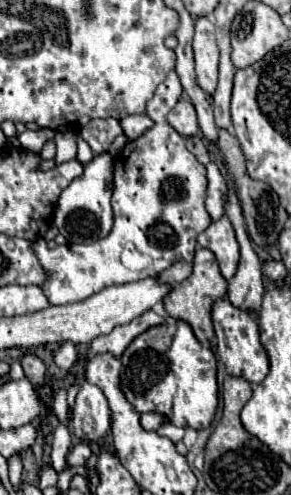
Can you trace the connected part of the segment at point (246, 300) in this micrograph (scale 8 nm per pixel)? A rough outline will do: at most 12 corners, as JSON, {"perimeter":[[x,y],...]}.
{"perimeter":[[228,185],[226,215],[240,243],[240,265],[228,301],[260,311],[264,285],[236,191]]}

